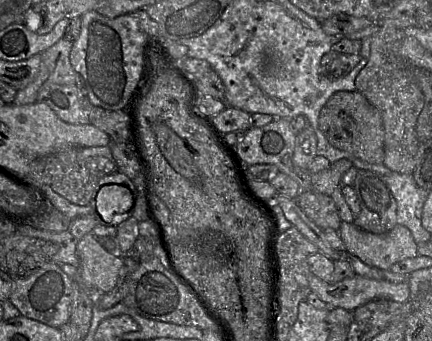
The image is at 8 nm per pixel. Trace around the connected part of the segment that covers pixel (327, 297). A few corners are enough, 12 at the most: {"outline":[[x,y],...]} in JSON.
{"outline":[[354,275],[336,283],[308,276],[331,308],[354,311],[374,299],[404,303],[407,281]]}

